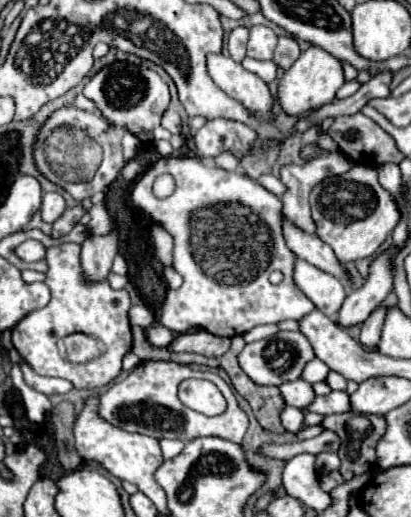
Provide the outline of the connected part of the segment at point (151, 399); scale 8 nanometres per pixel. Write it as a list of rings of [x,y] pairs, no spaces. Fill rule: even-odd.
[[[149,360],[141,362],[137,368],[133,368],[127,376],[123,376],[117,384],[113,384],[99,400],[97,414],[101,420],[123,428],[127,432],[137,432],[145,436],[153,436],[157,440],[161,438],[179,438],[179,440],[193,440],[199,436],[217,436],[235,444],[243,442],[245,430],[247,430],[247,414],[239,408],[233,390],[225,384],[225,380],[213,372],[207,370],[193,370],[185,364],[177,362],[163,362]],[[185,378],[205,378],[209,382],[215,382],[215,386],[221,390],[221,394],[227,400],[227,410],[219,416],[203,416],[199,412],[193,412],[191,408],[183,406],[177,398],[177,386]]]

